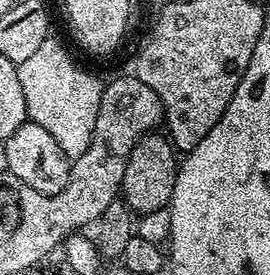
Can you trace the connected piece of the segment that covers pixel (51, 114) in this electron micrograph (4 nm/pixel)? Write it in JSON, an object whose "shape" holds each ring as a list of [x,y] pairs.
{"shape":[[[50,35],[18,66],[18,79],[22,83],[22,93],[26,95],[28,120],[38,123],[38,127],[46,127],[58,147],[70,159],[78,158],[86,147],[90,147],[90,139],[94,135],[94,119],[98,119],[100,106],[100,91],[102,81],[99,81],[88,69],[83,69],[74,58],[68,54],[68,49],[55,36]]]}

